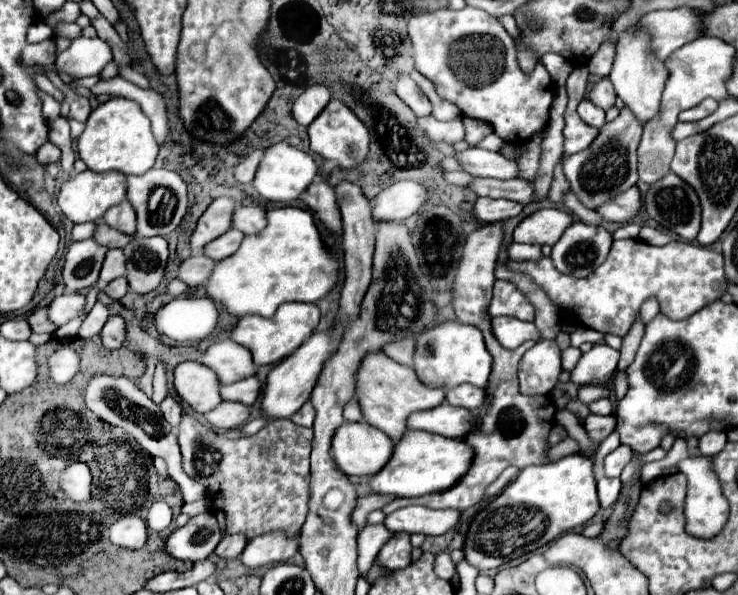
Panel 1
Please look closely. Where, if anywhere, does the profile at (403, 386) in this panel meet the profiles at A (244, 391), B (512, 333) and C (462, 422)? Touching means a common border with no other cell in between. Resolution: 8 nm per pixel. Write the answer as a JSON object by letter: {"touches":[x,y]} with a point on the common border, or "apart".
{"A":"apart","B":"apart","C":{"touches":[421,410]}}

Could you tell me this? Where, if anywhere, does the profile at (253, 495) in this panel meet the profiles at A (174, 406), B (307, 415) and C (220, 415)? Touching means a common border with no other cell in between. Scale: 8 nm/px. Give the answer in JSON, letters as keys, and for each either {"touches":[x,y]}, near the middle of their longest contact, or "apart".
{"A":{"touches":[179,419]},"B":{"touches":[300,424]},"C":{"touches":[213,427]}}

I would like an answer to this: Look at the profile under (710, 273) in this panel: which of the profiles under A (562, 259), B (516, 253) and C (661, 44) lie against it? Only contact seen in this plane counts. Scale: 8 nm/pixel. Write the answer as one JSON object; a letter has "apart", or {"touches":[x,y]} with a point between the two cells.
{"A":{"touches":[576,276]},"B":{"touches":[525,262]},"C":"apart"}

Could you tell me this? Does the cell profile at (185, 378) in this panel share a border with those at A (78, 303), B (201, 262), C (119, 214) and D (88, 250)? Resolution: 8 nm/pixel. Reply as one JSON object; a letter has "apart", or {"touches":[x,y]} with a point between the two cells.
{"A":"apart","B":"apart","C":"apart","D":"apart"}

